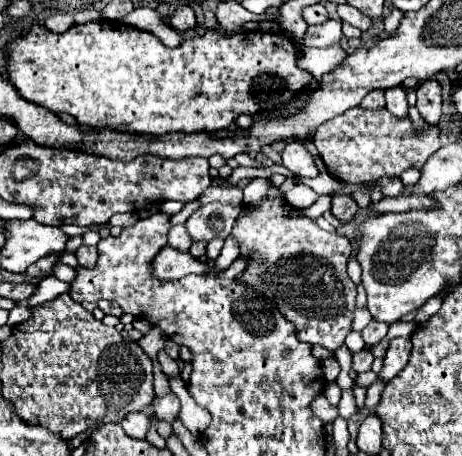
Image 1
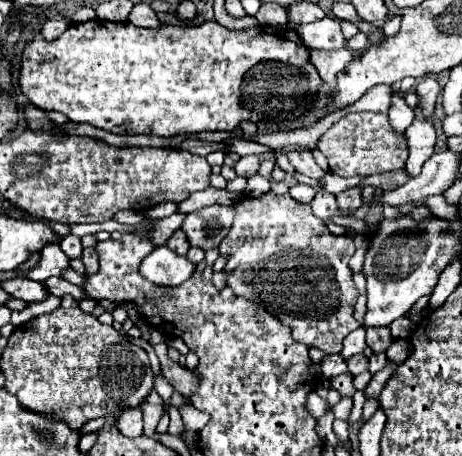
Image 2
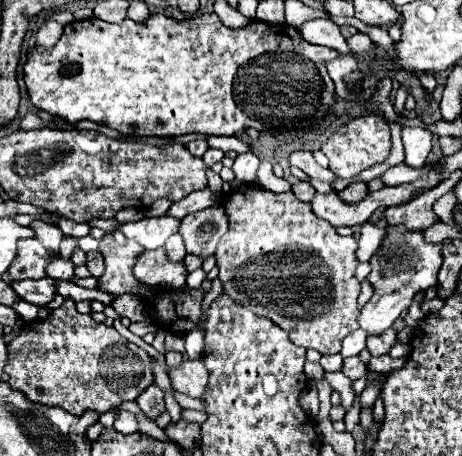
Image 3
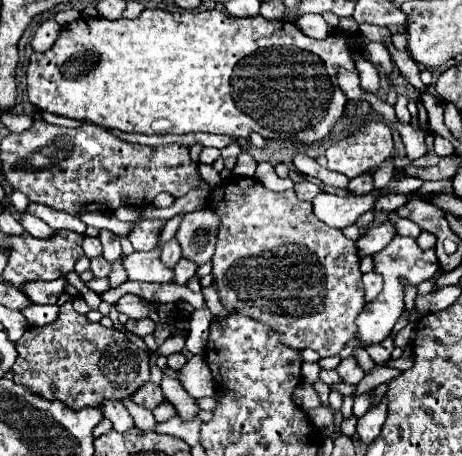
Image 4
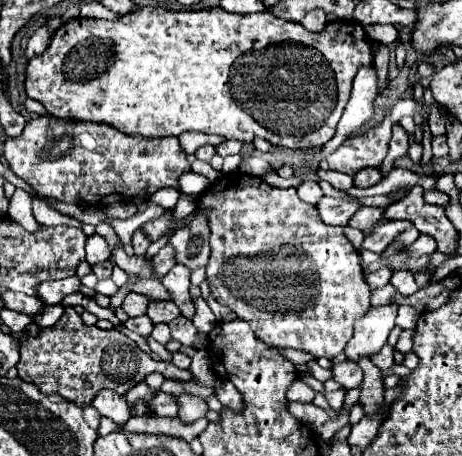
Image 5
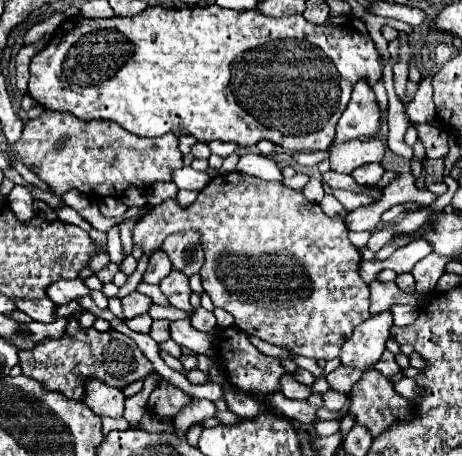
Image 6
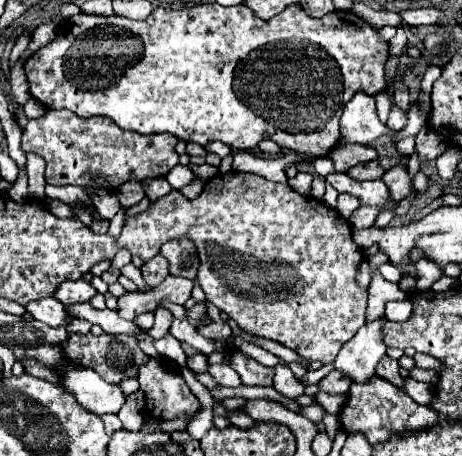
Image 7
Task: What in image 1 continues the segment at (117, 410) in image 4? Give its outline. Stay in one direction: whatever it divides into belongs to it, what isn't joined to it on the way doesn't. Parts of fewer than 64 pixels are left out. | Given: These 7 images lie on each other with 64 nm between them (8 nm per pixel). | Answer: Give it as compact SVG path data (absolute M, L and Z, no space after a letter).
M132 412L122 422L122 428L124 428L124 432L128 436L138 438L138 440L144 440L146 438L146 432L150 428L150 418L144 412Z

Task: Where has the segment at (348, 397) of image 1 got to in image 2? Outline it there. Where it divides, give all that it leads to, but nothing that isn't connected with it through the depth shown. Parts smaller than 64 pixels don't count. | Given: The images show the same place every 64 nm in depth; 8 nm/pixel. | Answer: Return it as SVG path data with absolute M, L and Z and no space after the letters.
M342 398L342 400L332 408L334 416L336 416L336 418L342 418L342 420L348 420L350 410L352 410L352 398Z

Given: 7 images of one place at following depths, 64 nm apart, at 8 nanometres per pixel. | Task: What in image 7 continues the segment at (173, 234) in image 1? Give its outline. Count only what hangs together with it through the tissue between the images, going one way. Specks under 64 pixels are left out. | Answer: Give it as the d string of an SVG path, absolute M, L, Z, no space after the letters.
M156 254L152 260L144 262L142 276L144 276L146 284L150 284L150 286L160 284L168 276L168 260L164 260L162 254Z

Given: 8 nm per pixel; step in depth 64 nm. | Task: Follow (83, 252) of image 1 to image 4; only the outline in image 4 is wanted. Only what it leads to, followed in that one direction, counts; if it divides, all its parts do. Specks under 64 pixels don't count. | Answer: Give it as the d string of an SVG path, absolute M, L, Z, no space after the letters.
M94 256L90 258L90 270L96 278L106 278L110 272L110 264L104 260L104 256Z

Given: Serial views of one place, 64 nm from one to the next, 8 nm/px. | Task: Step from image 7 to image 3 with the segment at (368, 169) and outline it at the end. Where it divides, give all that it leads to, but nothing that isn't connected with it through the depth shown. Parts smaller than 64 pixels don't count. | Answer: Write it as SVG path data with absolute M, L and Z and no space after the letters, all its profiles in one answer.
M354 182L354 184L350 184L346 190L338 192L340 200L344 200L346 204L356 204L356 202L364 200L366 194L368 194L368 188L366 188L364 182Z

